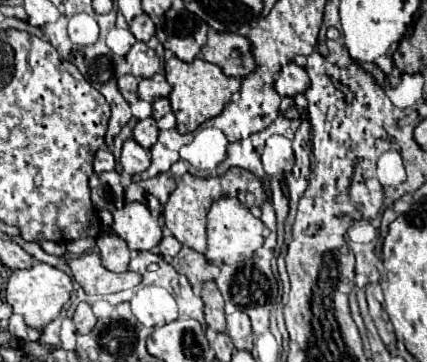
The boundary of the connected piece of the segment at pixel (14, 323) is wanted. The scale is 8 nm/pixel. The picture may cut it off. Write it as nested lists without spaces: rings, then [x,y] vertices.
[[[12,315],[10,317],[10,325],[8,331],[12,333],[12,337],[16,337],[18,341],[26,341],[26,343],[34,343],[40,339],[40,333],[34,331],[32,327],[28,327],[22,319],[22,315]]]

